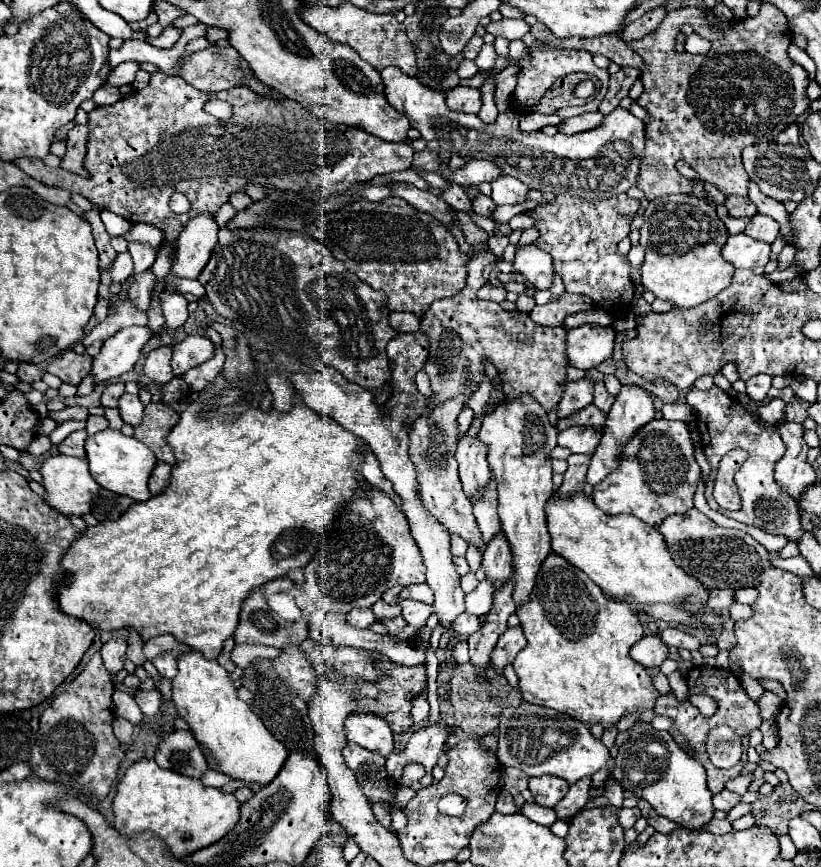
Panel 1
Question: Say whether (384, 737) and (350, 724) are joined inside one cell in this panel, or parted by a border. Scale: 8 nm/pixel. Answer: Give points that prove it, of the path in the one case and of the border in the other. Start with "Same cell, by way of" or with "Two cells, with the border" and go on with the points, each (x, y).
Same cell, by way of (372, 723)

